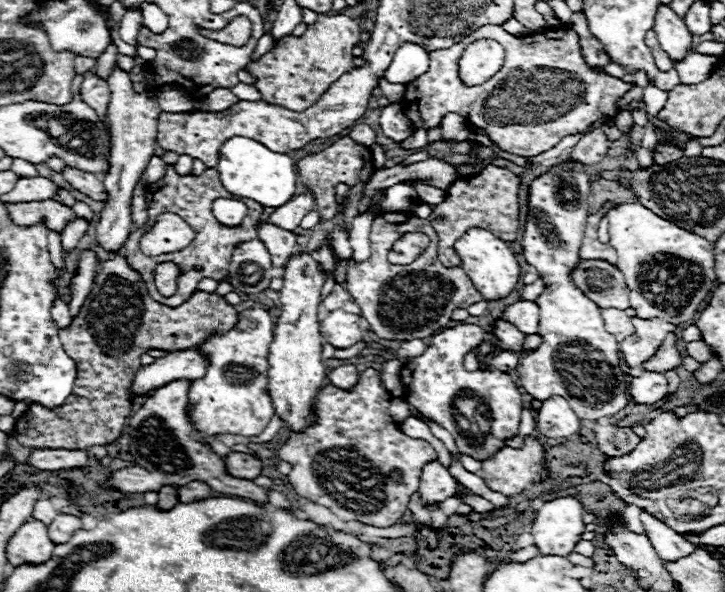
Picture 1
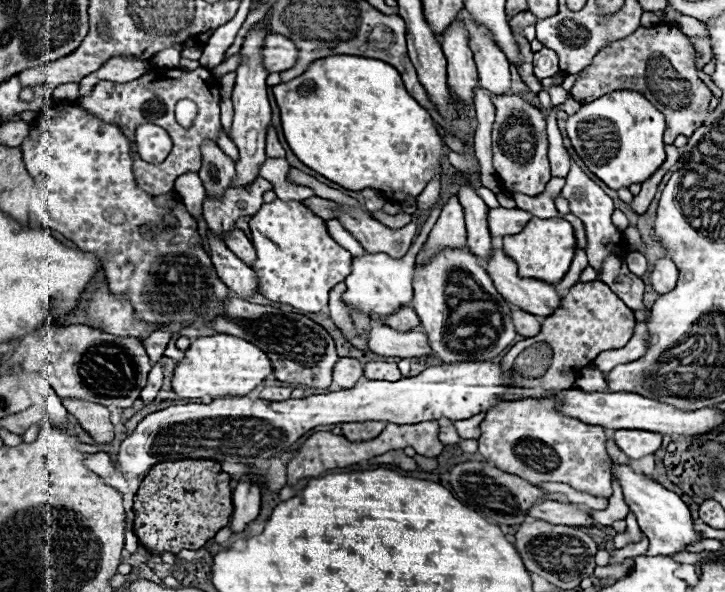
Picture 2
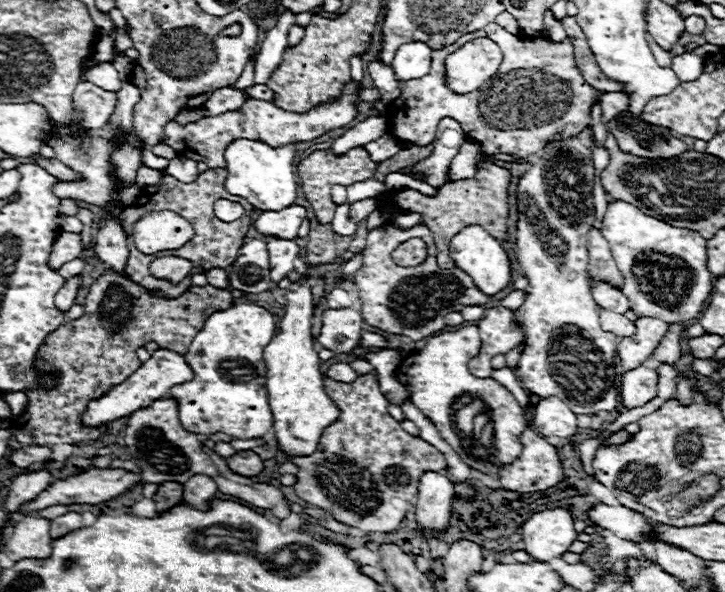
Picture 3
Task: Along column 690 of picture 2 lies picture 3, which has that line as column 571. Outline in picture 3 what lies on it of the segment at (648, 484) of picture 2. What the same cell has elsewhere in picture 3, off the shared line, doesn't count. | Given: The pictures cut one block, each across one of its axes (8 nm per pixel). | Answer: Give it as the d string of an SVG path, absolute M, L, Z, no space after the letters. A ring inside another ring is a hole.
M564 508L538 512L522 526L522 540L526 544L524 550L538 562L560 558L568 552L568 546L576 540L576 536L574 518Z

